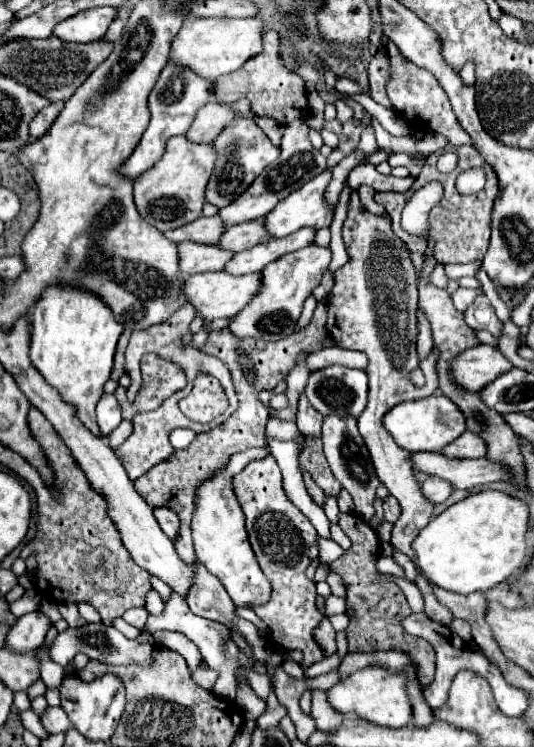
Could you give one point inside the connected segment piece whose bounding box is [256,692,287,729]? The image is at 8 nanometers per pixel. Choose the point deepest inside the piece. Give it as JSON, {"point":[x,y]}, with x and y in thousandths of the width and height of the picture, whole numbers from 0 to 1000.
{"point":[515,952]}

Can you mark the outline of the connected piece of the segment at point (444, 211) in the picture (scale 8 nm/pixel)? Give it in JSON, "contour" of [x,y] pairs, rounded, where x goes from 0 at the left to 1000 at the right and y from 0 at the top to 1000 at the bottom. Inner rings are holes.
{"contour":[[[835,195],[835,198],[820,201],[820,203],[809,203],[809,206],[798,212],[794,225],[790,225],[790,230],[783,233],[783,238],[779,238],[779,244],[775,244],[775,249],[772,249],[768,254],[760,254],[760,257],[708,257],[708,260],[700,262],[700,268],[704,268],[708,273],[715,273],[715,276],[730,284],[730,289],[734,289],[734,295],[738,295],[738,311],[745,313],[745,319],[753,319],[753,321],[768,329],[768,335],[775,335],[775,337],[794,337],[794,335],[798,335],[794,319],[768,316],[764,311],[757,311],[757,308],[749,305],[749,284],[753,284],[753,278],[760,276],[760,270],[772,265],[772,260],[775,260],[779,254],[787,254],[794,246],[816,241],[816,244],[824,244],[824,246],[831,249],[831,262],[828,262],[828,268],[805,281],[805,300],[809,300],[809,313],[805,313],[805,316],[816,321],[816,329],[813,329],[813,335],[809,335],[805,340],[816,345],[820,353],[850,353],[850,351],[888,351],[888,348],[903,348],[903,343],[910,340],[910,332],[914,332],[914,319],[918,319],[918,284],[921,284],[921,273],[925,273],[929,260],[933,260],[933,241],[929,241],[925,228],[921,228],[914,220],[899,220],[903,212],[899,212],[888,201],[884,201],[884,203],[880,203],[880,201],[884,201],[880,195],[861,195],[861,198]],[[831,203],[854,203],[854,209],[858,209],[858,225],[854,225],[850,230],[843,230],[843,233],[824,233],[824,230],[816,228],[816,214],[820,214],[820,209],[831,206]],[[895,220],[899,220],[899,225],[906,225],[906,230],[910,230],[910,249],[906,249],[899,257],[891,257],[891,260],[858,260],[858,257],[850,257],[850,241],[854,241],[854,236],[858,236],[861,230],[869,230],[873,225],[888,225],[888,222],[895,222]]]}

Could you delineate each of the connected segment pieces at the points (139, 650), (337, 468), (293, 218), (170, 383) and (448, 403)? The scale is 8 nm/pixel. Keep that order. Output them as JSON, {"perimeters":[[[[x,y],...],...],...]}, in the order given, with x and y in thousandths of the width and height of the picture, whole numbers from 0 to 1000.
{"perimeters":[[[[191,833],[184,835],[165,835],[154,841],[127,841],[124,846],[109,849],[97,867],[94,867],[94,878],[105,884],[105,889],[112,892],[127,892],[135,886],[135,881],[142,878],[142,873],[161,873],[172,884],[195,886],[195,889],[225,889],[225,892],[243,892],[243,889],[258,889],[266,894],[285,892],[285,870],[288,870],[292,859],[281,849],[262,849],[251,857],[240,857],[228,846],[221,846],[213,838],[199,838]]],[[[610,557],[607,570],[603,570],[603,592],[607,592],[607,610],[618,621],[622,635],[640,648],[640,653],[648,653],[655,659],[667,685],[685,699],[693,699],[700,691],[700,680],[697,680],[697,672],[704,667],[700,656],[712,651],[712,643],[700,632],[700,621],[693,616],[693,608],[685,605],[685,594],[670,578],[667,560],[663,557]]],[[[603,230],[577,241],[566,252],[543,257],[498,292],[494,305],[506,319],[532,319],[569,303],[618,303],[625,281],[607,270],[607,252],[618,244],[618,230]]],[[[273,474],[266,490],[266,522],[255,530],[251,541],[262,544],[258,552],[292,549],[307,533],[322,530],[330,522],[341,522],[346,517],[348,506],[330,487],[311,485],[292,474]]],[[[824,527],[738,544],[723,552],[715,568],[723,578],[738,586],[738,592],[764,605],[824,605],[835,594],[854,589],[873,576],[873,562],[858,544],[843,533]]]]}

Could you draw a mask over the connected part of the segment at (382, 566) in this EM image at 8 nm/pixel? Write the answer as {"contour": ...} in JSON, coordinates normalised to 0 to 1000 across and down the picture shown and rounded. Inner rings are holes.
{"contour":[[[712,744],[712,747],[704,750],[704,755],[708,755],[708,766],[719,766],[719,768],[742,768],[742,771],[757,774],[753,760],[749,760],[730,744]]]}

